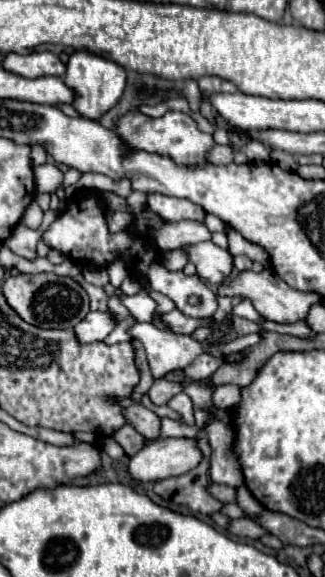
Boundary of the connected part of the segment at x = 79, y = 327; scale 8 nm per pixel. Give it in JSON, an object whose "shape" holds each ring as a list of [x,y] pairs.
{"shape":[[[91,311],[87,313],[87,317],[83,321],[79,321],[75,327],[73,327],[73,333],[77,337],[79,343],[95,343],[95,341],[103,341],[115,327],[115,317],[105,311]]]}

